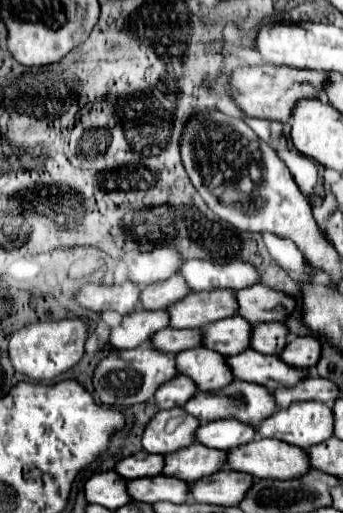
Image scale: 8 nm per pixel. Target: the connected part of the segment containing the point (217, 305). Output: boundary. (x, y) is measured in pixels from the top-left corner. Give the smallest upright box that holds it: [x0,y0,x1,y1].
[168,289,238,329]

